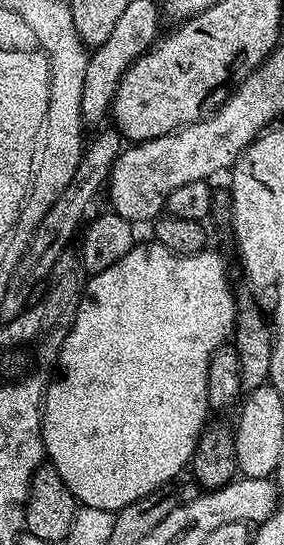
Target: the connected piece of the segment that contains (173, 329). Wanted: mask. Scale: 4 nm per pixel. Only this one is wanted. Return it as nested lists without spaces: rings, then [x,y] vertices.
[[[154,240],[148,242],[140,241],[136,246],[129,251],[125,256],[121,256],[121,260],[117,260],[117,264],[113,264],[113,268],[105,268],[105,272],[100,274],[90,275],[87,279],[87,289],[79,302],[79,311],[73,320],[73,328],[69,332],[69,336],[65,336],[65,344],[59,353],[57,363],[57,377],[52,381],[47,388],[47,397],[45,399],[45,413],[43,416],[43,449],[46,457],[49,459],[49,464],[61,476],[61,480],[65,480],[65,484],[69,488],[69,492],[73,492],[76,503],[79,506],[88,506],[89,508],[105,508],[106,510],[114,510],[116,512],[123,510],[129,504],[133,504],[137,500],[141,500],[147,494],[154,494],[162,491],[166,482],[171,482],[178,476],[182,470],[188,469],[191,457],[195,455],[195,445],[199,443],[199,434],[204,426],[208,425],[209,407],[207,405],[207,385],[209,384],[209,360],[211,354],[219,346],[224,345],[228,341],[229,335],[235,328],[235,316],[237,313],[237,301],[235,302],[235,294],[231,291],[231,282],[227,279],[227,266],[223,263],[223,258],[219,254],[214,254],[214,249],[208,248],[200,252],[200,254],[174,254],[169,252],[169,248],[165,248]]]

